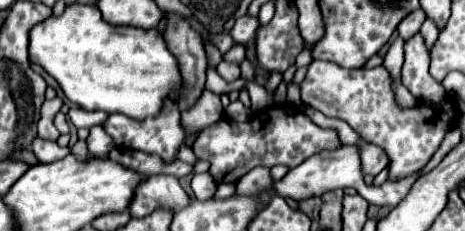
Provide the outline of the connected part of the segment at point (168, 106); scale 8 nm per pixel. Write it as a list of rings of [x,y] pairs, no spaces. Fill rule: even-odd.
[[[169,98],[163,102],[161,112],[155,118],[145,118],[145,120],[135,120],[123,114],[111,114],[107,118],[107,122],[103,124],[105,132],[113,138],[117,148],[129,148],[129,150],[139,150],[145,154],[153,154],[159,156],[163,162],[173,162],[177,160],[177,152],[185,140],[185,130],[181,126],[181,110],[179,110],[179,102],[175,98]]]

